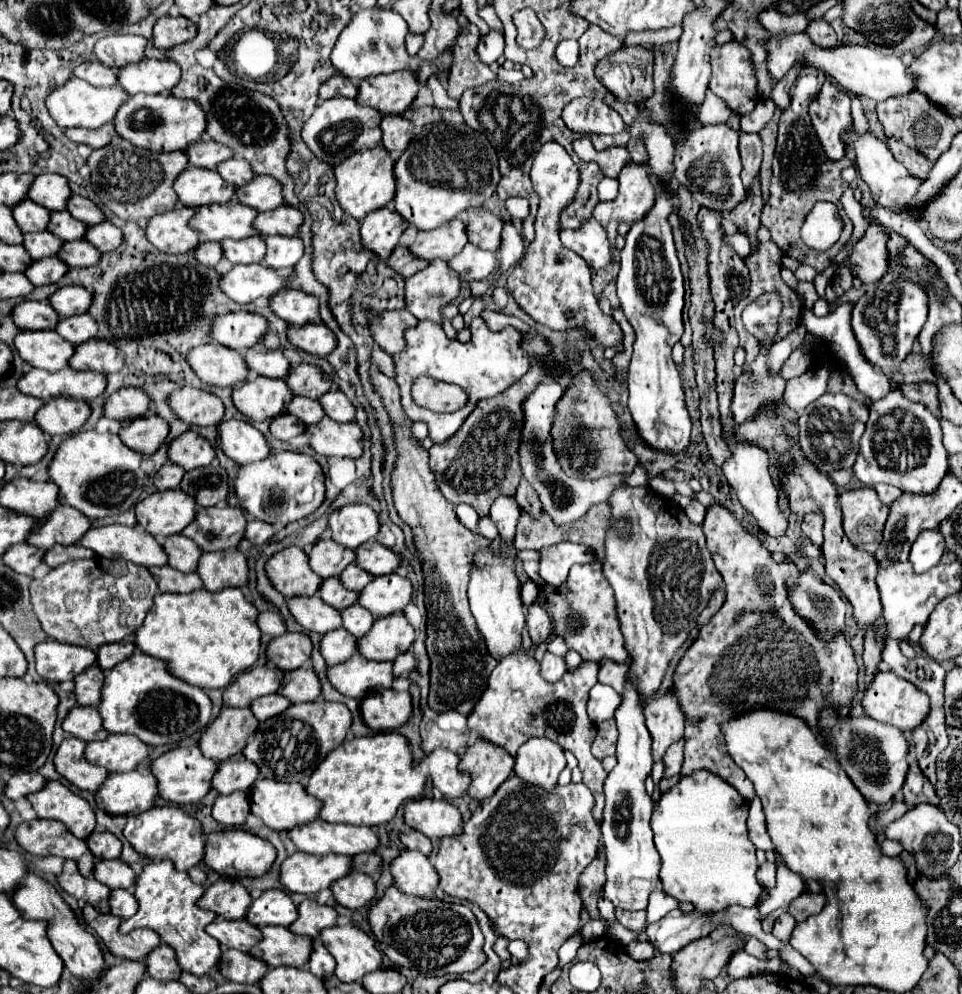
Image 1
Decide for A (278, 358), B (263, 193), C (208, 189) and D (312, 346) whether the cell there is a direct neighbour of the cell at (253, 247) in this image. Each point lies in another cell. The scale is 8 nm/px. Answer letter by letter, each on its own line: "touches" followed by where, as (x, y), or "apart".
A: apart
B: apart
C: apart
D: apart

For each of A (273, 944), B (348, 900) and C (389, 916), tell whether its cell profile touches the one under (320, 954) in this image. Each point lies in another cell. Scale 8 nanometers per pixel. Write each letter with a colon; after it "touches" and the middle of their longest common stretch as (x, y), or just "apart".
A: touches (311, 952)
B: apart
C: apart

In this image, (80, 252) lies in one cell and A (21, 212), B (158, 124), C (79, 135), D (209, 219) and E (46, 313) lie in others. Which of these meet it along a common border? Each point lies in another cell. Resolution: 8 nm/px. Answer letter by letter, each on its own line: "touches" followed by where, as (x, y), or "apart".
A: apart
B: apart
C: apart
D: apart
E: apart

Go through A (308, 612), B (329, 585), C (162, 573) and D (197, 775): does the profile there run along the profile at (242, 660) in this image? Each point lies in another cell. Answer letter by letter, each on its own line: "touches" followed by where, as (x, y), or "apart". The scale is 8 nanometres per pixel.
A: apart
B: apart
C: touches (180, 593)
D: apart

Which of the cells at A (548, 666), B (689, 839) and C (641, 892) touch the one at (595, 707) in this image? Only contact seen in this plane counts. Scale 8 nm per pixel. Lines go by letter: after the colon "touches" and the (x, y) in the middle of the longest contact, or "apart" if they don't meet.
A: apart
B: apart
C: touches (618, 706)

